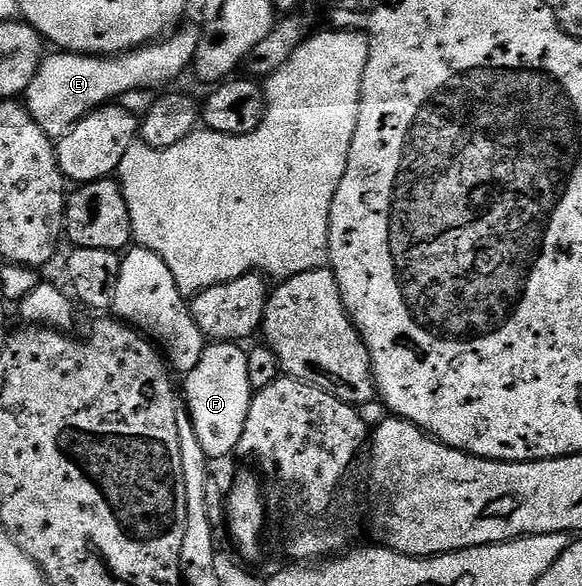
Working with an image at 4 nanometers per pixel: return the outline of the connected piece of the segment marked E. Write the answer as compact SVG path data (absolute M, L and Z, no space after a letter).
M181 28L171 31L161 42L151 42L121 56L79 56L64 51L54 54L58 56L47 55L26 87L24 107L30 111L36 126L40 126L51 140L58 141L80 118L104 104L117 101L125 92L166 84L185 68L187 71L194 62L199 29Z

